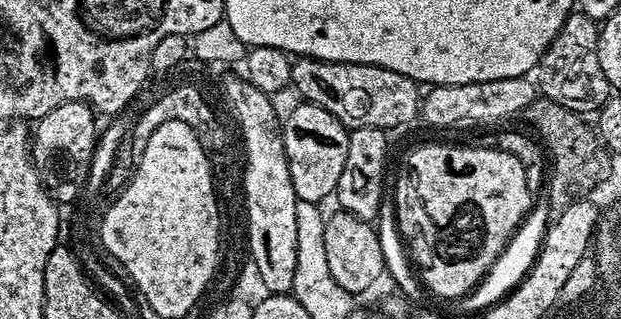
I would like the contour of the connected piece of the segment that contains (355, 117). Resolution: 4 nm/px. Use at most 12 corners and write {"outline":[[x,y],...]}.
{"outline":[[294,57],[291,86],[349,130],[418,121],[418,83]]}

